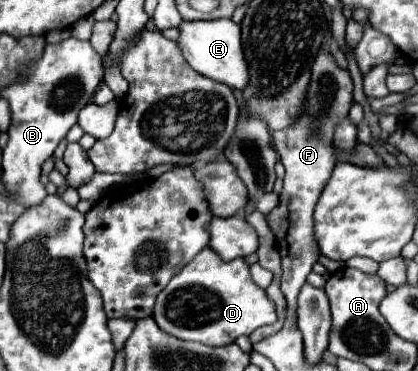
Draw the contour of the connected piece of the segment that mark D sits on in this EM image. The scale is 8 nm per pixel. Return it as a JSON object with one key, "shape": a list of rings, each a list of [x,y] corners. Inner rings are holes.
{"shape":[[[203,248],[157,296],[153,318],[159,328],[179,340],[225,346],[243,334],[249,336],[253,330],[273,324],[277,314],[275,304],[267,298],[265,290],[253,282],[249,264],[243,258],[223,262],[219,256],[215,256],[215,252],[211,252],[211,248]]]}

